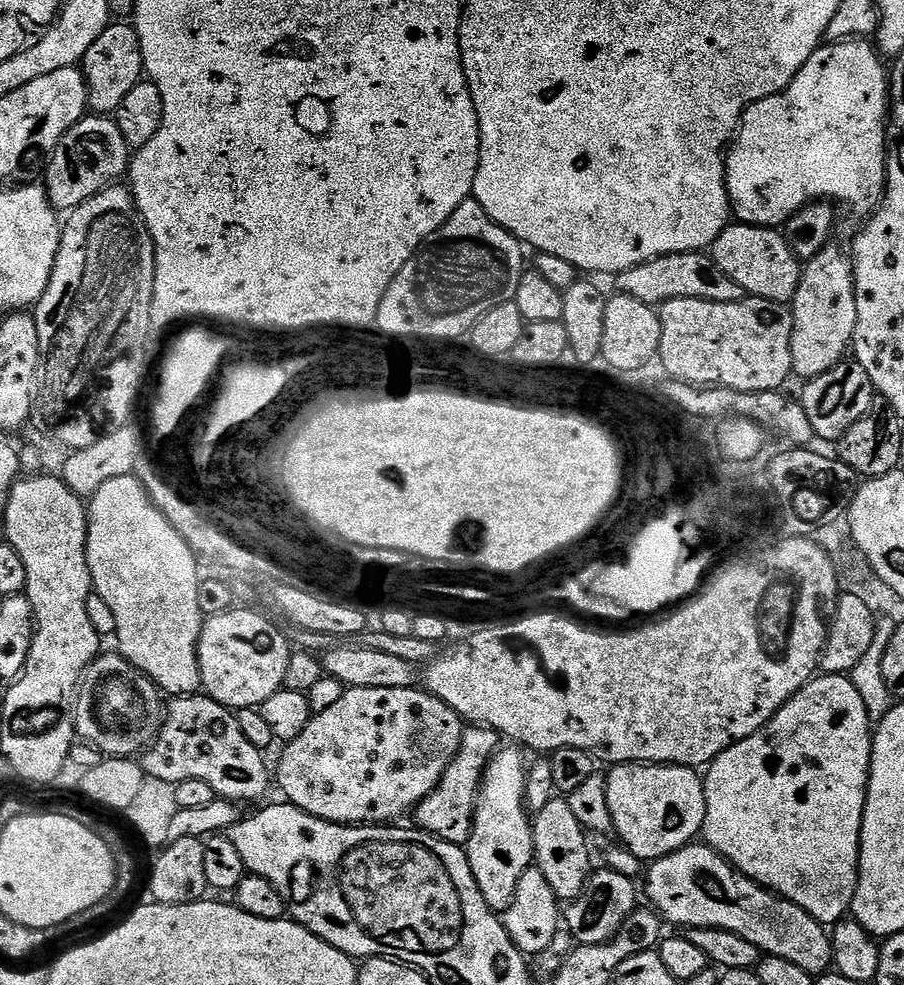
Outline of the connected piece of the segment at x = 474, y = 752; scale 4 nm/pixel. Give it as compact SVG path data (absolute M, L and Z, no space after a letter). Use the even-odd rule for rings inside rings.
M465 727L458 754L454 762L450 762L442 782L438 782L436 789L414 809L415 827L451 844L467 845L472 833L472 819L476 814L476 802L480 799L480 783L484 781L484 772L501 744L500 733L492 728Z

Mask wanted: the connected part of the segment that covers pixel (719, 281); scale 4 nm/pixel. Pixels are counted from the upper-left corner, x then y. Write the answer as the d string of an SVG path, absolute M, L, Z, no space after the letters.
M703 251L679 252L669 256L659 256L645 264L634 266L619 273L619 291L625 296L638 298L653 306L665 304L668 300L694 298L695 300L713 300L714 302L738 302L745 299L746 293L734 278L726 278L719 266L712 261L711 255Z

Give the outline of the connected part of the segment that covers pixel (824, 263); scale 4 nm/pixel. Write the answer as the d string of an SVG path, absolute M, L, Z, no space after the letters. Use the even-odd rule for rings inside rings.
M827 246L821 250L815 256L815 259L807 261L806 267L803 269L800 277L800 285L796 291L796 297L792 299L790 305L790 311L792 313L792 370L793 373L798 377L801 376L801 381L807 382L818 378L822 374L826 374L826 370L830 370L836 364L841 363L845 359L844 351L849 351L852 343L852 335L854 334L854 326L856 325L856 291L854 290L854 278L852 277L852 262L847 255L844 256L834 246Z

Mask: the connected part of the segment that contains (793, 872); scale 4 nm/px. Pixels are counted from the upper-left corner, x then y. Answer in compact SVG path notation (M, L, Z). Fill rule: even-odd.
M817 675L808 681L801 692L794 694L786 706L782 706L774 718L766 726L762 726L750 738L730 746L718 759L707 765L703 773L704 797L706 798L706 818L702 829L703 843L713 848L724 859L729 860L741 874L750 878L754 883L760 884L769 892L783 896L785 900L794 902L806 914L814 917L818 923L825 926L835 926L849 915L854 894L858 886L860 873L860 835L864 821L864 807L868 797L868 773L872 770L872 737L874 735L873 721L868 719L866 706L854 690L851 679L847 675L829 676Z

